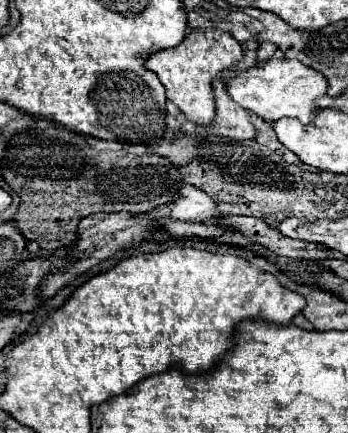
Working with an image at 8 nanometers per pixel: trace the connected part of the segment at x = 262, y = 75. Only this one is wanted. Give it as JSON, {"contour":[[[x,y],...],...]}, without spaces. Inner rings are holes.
{"contour":[[[270,59],[266,63],[258,63],[256,67],[244,71],[232,79],[226,79],[226,85],[228,85],[230,97],[236,103],[240,103],[244,109],[260,115],[264,121],[296,117],[304,125],[314,123],[314,117],[320,111],[316,101],[326,97],[326,91],[328,91],[328,79],[320,71],[306,67],[294,59],[284,59],[284,61]]]}

